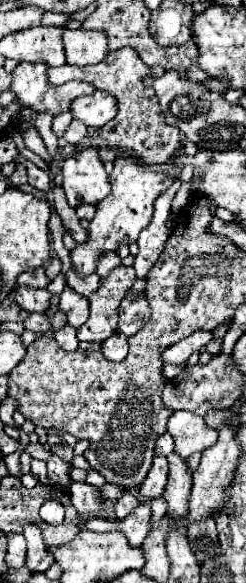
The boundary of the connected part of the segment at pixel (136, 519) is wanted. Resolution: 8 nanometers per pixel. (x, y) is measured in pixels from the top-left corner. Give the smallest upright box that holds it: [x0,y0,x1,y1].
[85,505,151,547]

